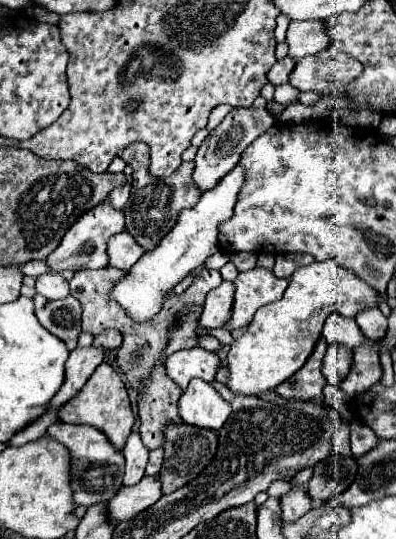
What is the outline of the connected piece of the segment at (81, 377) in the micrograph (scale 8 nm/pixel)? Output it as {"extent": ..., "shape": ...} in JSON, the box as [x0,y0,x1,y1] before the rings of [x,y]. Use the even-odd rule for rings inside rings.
{"extent":[48,345,106,409],"shape":[[[94,345],[76,347],[66,361],[66,381],[60,387],[58,395],[52,399],[48,409],[54,409],[72,399],[88,381],[88,377],[94,373],[94,369],[104,361],[104,357],[106,357],[104,347],[94,347]]]}

